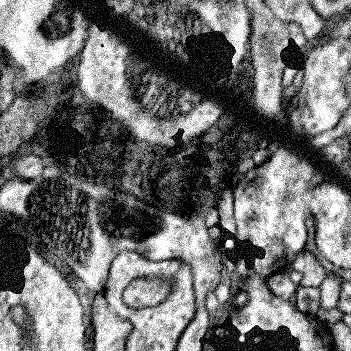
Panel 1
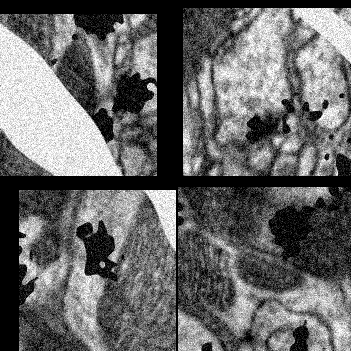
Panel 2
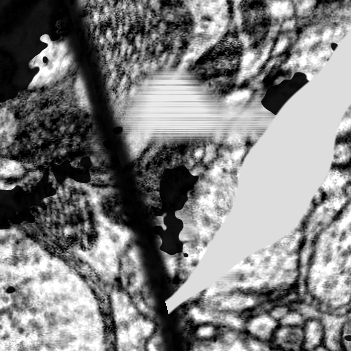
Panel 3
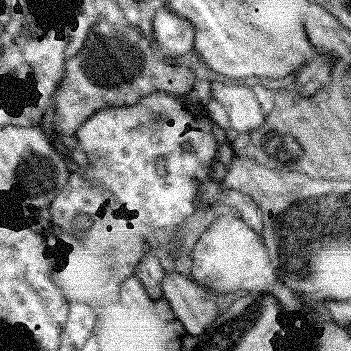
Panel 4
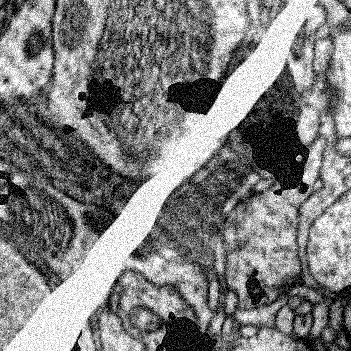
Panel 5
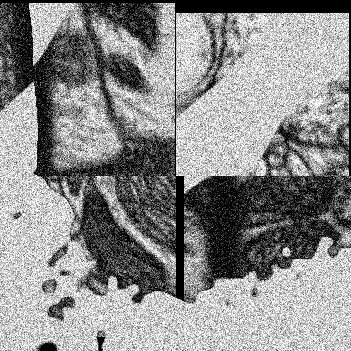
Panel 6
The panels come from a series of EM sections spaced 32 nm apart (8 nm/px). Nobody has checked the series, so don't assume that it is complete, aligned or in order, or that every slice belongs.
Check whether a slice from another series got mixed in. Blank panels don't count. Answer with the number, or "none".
4

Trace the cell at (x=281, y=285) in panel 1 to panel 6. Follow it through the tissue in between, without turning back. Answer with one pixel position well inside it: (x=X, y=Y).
(x=296, y=167)

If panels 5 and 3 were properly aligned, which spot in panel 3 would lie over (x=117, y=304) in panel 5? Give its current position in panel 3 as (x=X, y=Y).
(x=127, y=280)

